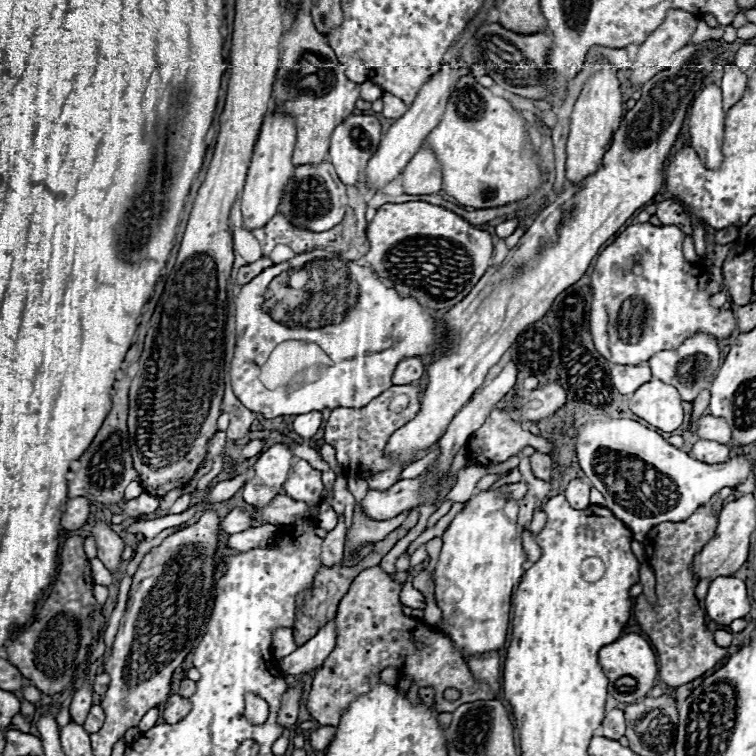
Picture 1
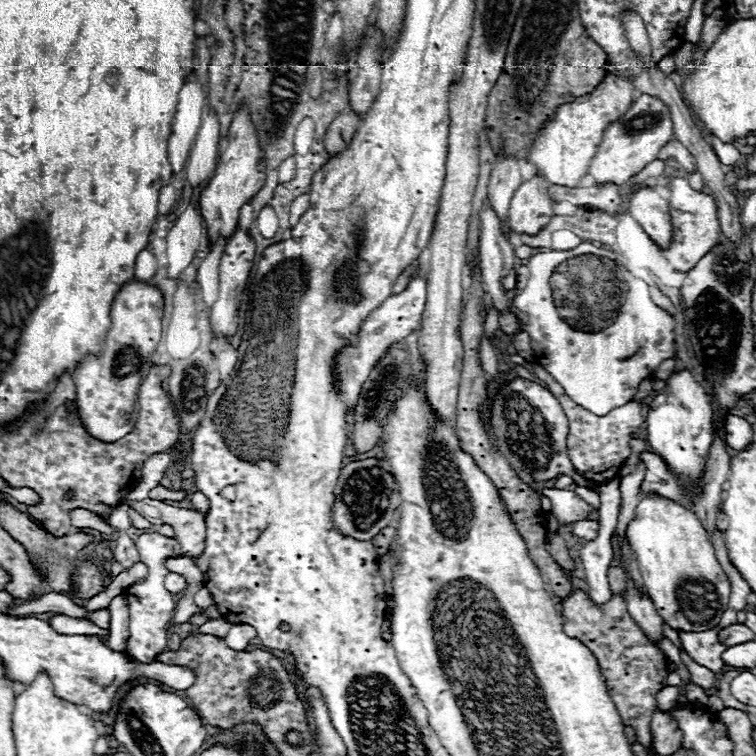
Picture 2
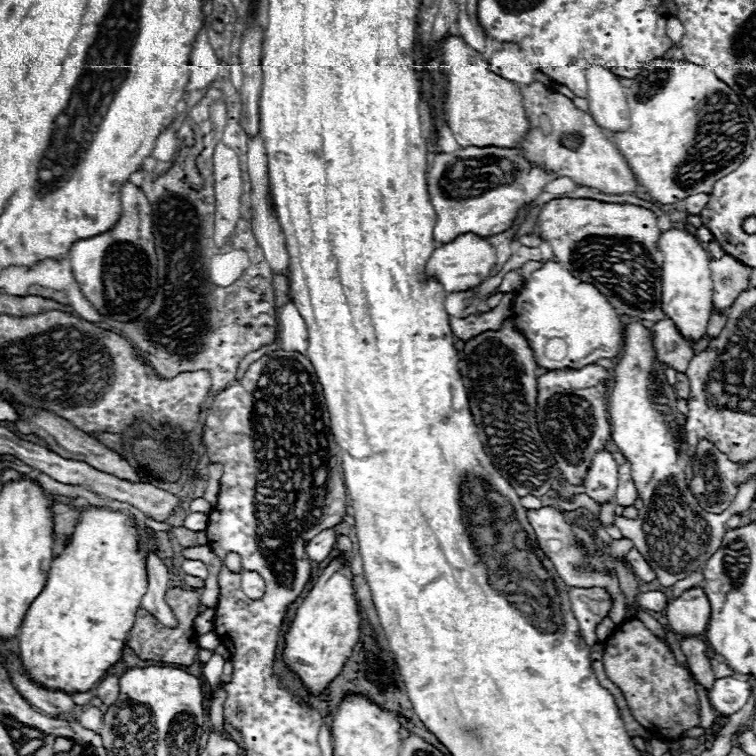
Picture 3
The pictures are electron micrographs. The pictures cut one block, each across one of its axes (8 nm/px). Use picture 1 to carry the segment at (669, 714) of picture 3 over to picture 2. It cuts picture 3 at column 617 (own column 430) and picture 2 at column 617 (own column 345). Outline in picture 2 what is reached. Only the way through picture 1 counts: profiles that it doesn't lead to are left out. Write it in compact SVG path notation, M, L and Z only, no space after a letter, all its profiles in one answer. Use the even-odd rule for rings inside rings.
M574 590L562 604L562 630L570 638L580 640L594 654L622 724L632 726L636 730L636 740L644 746L650 746L650 720L656 708L656 694L662 688L662 680L668 676L668 658L644 636L642 628L638 628L638 624L630 618L624 598L612 596L604 608L596 608L582 590Z

